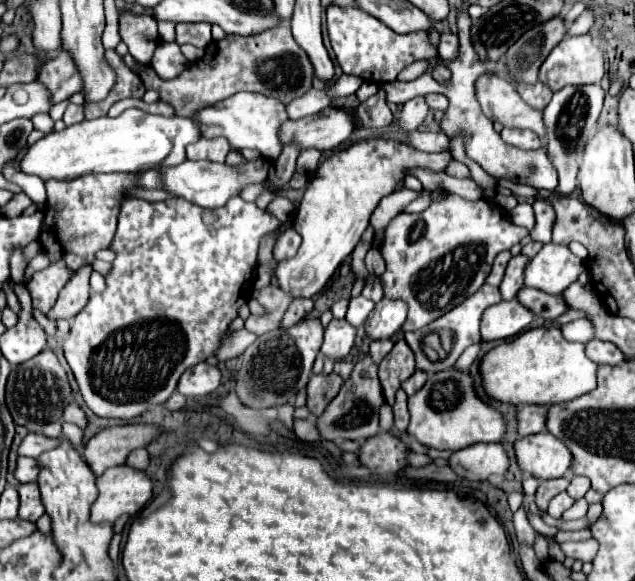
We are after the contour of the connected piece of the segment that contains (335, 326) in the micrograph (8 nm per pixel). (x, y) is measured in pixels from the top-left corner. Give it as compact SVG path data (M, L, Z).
M331 320L325 326L321 354L325 358L343 360L351 352L351 348L353 348L355 336L357 336L357 330L347 320Z

